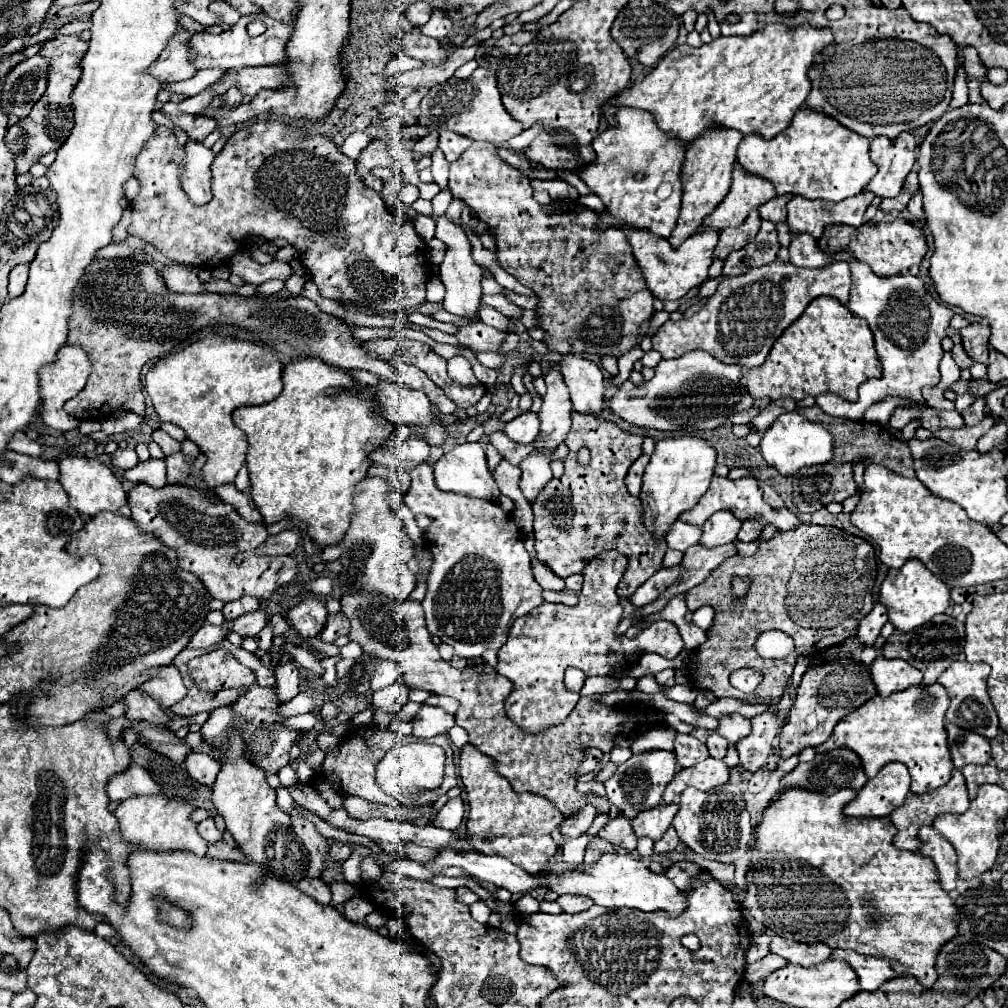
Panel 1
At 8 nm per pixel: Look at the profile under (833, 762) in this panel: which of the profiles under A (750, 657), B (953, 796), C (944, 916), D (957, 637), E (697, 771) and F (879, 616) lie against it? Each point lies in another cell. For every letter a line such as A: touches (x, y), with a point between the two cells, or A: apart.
A: apart
B: apart
C: touches (819, 790)
D: apart
E: apart
F: apart

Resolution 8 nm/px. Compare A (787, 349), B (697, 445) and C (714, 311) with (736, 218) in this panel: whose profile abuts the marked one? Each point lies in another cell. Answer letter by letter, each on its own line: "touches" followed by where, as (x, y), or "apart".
A: apart
B: apart
C: apart

